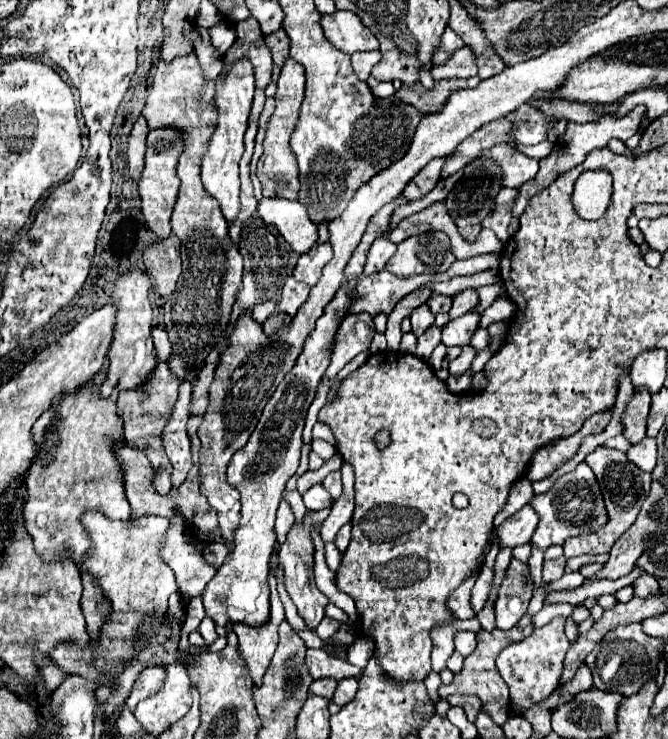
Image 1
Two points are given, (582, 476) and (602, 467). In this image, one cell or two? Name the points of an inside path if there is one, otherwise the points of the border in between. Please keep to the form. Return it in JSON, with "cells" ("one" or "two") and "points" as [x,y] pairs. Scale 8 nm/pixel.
{"cells":"two","points":[[562,547],[568,538],[581,536],[585,533],[598,533],[608,523],[607,506],[605,505],[600,485],[596,475],[585,461]]}

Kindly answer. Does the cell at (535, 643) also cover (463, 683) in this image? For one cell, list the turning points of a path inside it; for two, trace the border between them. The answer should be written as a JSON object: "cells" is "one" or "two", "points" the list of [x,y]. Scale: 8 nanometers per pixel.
{"cells":"two","points":[[511,711],[509,688],[499,674],[496,660],[506,647],[529,636],[533,632],[533,628]]}

